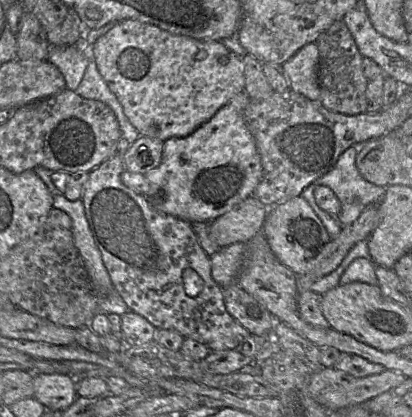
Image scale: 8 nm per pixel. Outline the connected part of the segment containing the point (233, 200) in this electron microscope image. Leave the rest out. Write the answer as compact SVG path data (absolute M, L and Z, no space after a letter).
M243 91L192 134L164 141L160 164L144 175L152 186L150 200L158 211L191 224L211 222L253 195L262 178L262 163L244 119L249 101Z

